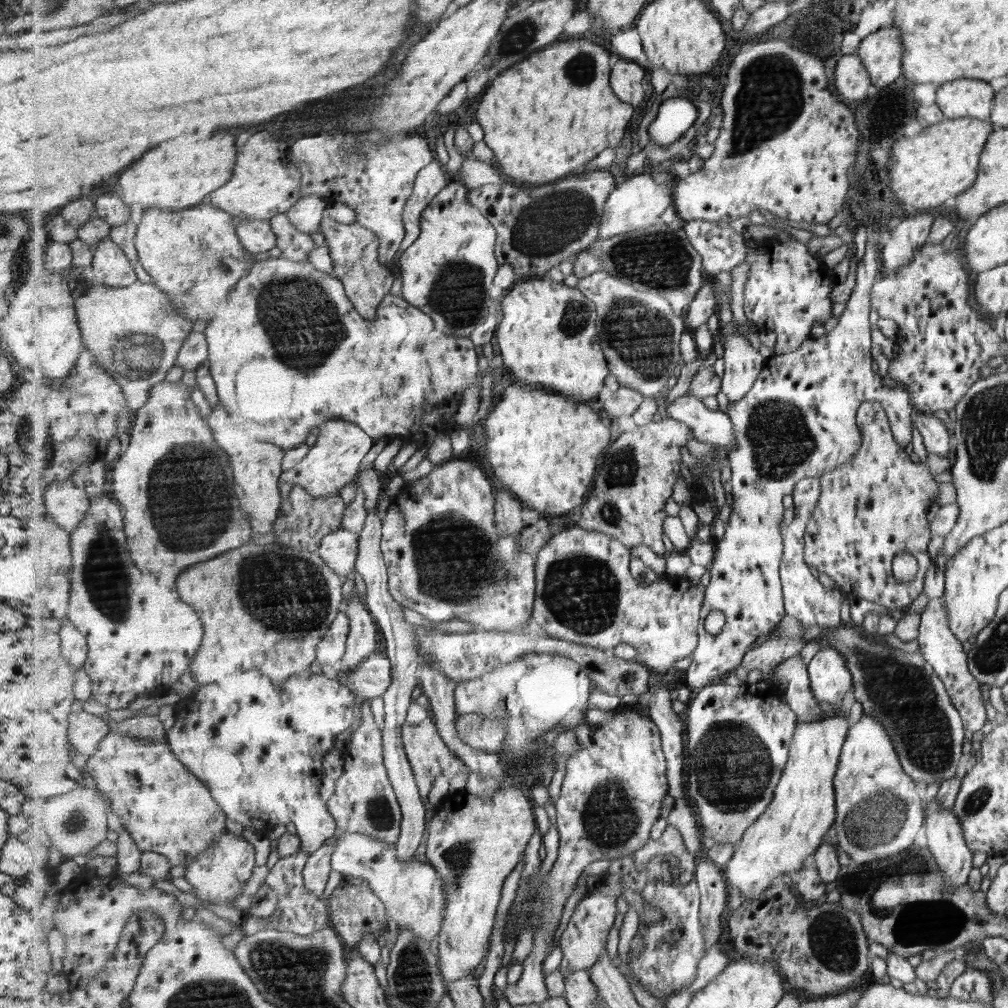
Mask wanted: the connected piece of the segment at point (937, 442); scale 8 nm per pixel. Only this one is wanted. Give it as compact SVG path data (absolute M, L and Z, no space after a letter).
M917 412L913 423L915 430L921 436L926 453L945 457L947 450L949 450L949 432L947 432L947 428L936 417L928 413Z

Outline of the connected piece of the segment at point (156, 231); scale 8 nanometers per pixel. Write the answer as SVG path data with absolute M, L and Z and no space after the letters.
M199 204L179 212L154 206L142 215L136 234L140 262L152 280L177 304L181 316L193 324L202 321L208 325L231 288L255 264L253 253L246 250L237 236L237 223L231 214L213 204Z

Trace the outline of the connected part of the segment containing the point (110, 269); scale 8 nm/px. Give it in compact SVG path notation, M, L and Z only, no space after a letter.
M103 239L92 252L91 272L97 282L125 288L138 281L130 258L113 239Z

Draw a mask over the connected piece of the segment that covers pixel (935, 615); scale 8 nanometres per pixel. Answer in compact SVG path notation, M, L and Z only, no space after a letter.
M932 598L919 613L919 618L921 621L917 628L916 640L920 652L923 653L923 658L926 658L927 663L934 667L935 674L943 682L943 686L953 702L953 707L959 712L961 725L969 732L983 730L983 726L987 726L987 702L983 695L983 682L979 682L979 679L969 671L966 654L963 652L961 643L949 630L946 608L942 603L942 598Z

